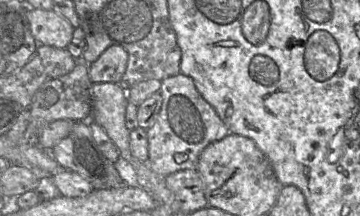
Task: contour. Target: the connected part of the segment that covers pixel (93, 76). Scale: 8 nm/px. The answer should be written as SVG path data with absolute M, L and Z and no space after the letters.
M119 45L108 47L99 58L90 63L89 77L94 83L119 83L128 62L127 51Z

